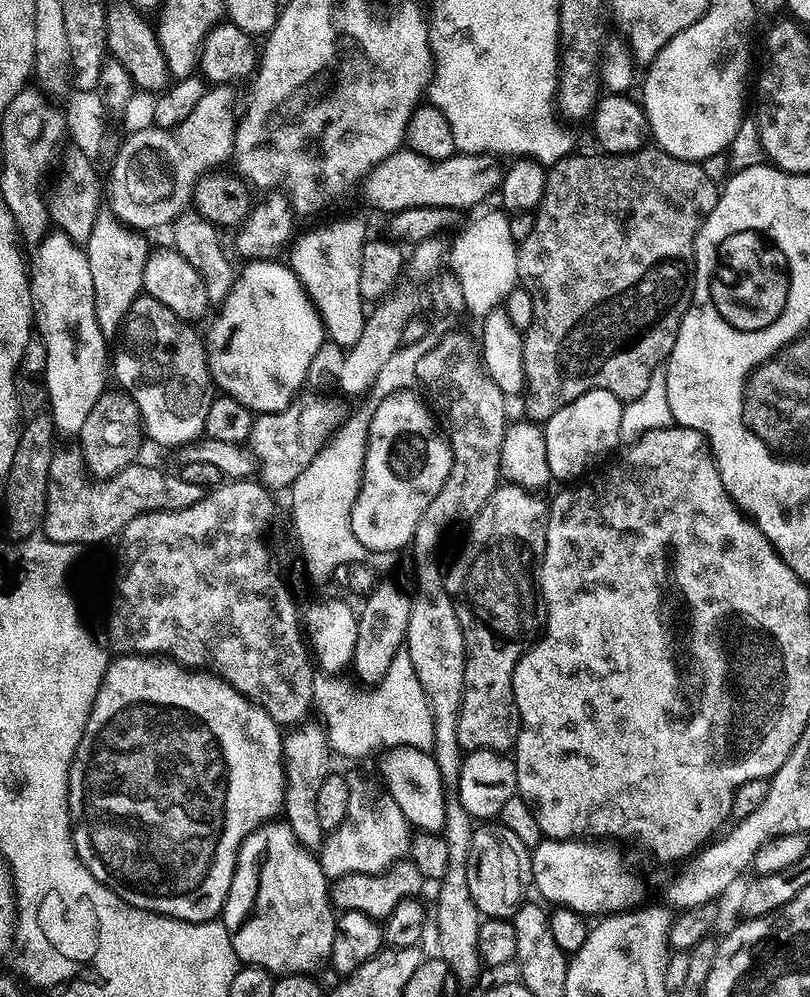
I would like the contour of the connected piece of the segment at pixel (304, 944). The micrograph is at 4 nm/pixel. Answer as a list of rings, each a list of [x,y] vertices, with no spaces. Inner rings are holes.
[[[261,823],[240,844],[234,878],[224,903],[222,922],[232,935],[237,957],[245,965],[266,968],[276,974],[304,974],[312,970],[308,968],[318,967],[323,960],[325,963],[332,954],[338,924],[330,903],[330,880],[321,868],[319,859],[304,848],[292,833],[290,824],[276,823]]]

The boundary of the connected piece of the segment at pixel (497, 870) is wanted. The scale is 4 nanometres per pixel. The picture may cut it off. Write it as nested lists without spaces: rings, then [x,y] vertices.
[[[492,822],[485,828],[477,827],[472,833],[472,849],[468,851],[468,885],[474,898],[476,908],[484,918],[508,918],[515,913],[521,904],[525,903],[524,891],[530,888],[532,874],[532,855],[529,845],[514,834],[514,830],[506,830],[498,822]]]

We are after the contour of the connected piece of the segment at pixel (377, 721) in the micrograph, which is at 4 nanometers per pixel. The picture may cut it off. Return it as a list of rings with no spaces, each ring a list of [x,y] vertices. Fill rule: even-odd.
[[[397,654],[392,660],[385,676],[375,685],[372,696],[371,723],[382,733],[383,739],[392,746],[404,745],[431,753],[436,746],[434,718],[430,698],[425,692],[415,669],[406,654]]]

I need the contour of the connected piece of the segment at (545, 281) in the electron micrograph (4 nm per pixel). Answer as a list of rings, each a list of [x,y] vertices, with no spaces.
[[[645,146],[635,152],[624,152],[620,156],[611,154],[595,154],[596,156],[577,156],[571,154],[556,161],[547,169],[548,177],[542,194],[542,202],[534,210],[535,220],[533,229],[526,239],[518,244],[517,274],[519,283],[534,298],[534,318],[523,333],[524,345],[522,346],[522,362],[524,363],[524,383],[526,391],[523,393],[523,415],[533,422],[543,422],[551,418],[562,406],[574,402],[582,394],[597,388],[610,390],[622,402],[638,398],[646,386],[650,386],[650,378],[657,370],[644,370],[648,358],[624,358],[620,354],[622,348],[634,344],[640,330],[654,330],[666,314],[660,312],[687,312],[692,295],[694,273],[696,271],[696,239],[700,235],[700,228],[704,220],[714,210],[718,202],[721,189],[712,181],[712,176],[707,172],[703,163],[695,160],[679,160],[659,146]]]

